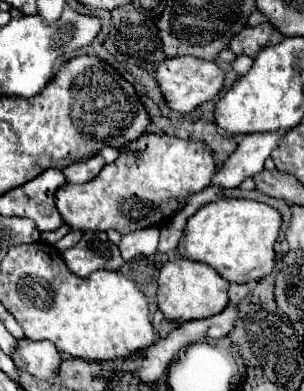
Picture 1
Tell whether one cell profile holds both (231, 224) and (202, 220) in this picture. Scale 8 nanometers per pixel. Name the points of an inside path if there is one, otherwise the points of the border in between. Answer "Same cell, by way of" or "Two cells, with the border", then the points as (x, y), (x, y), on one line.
Same cell, by way of (228, 218), (216, 217), (206, 210)

